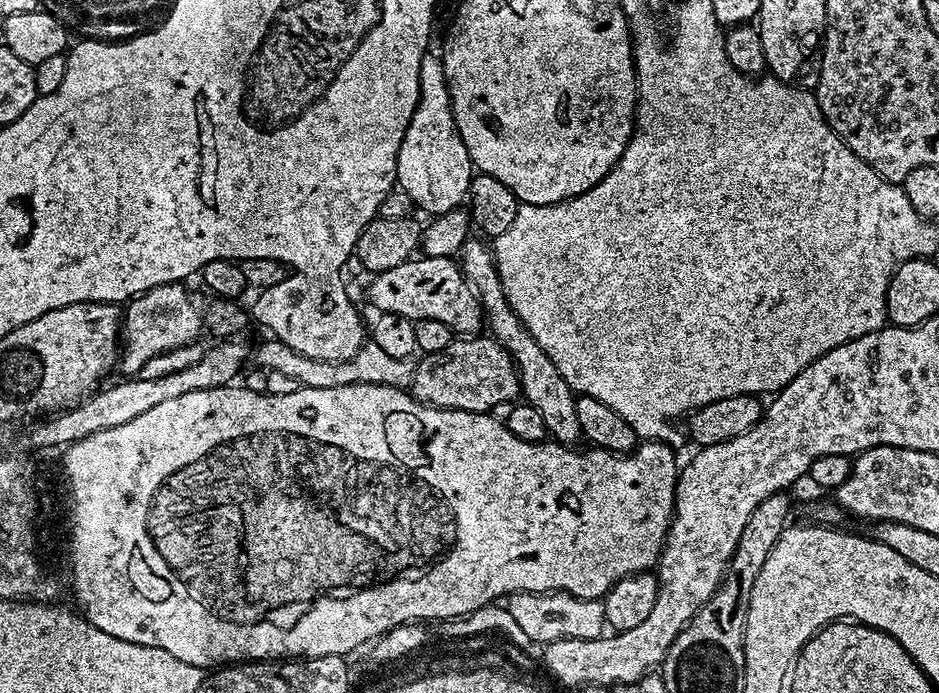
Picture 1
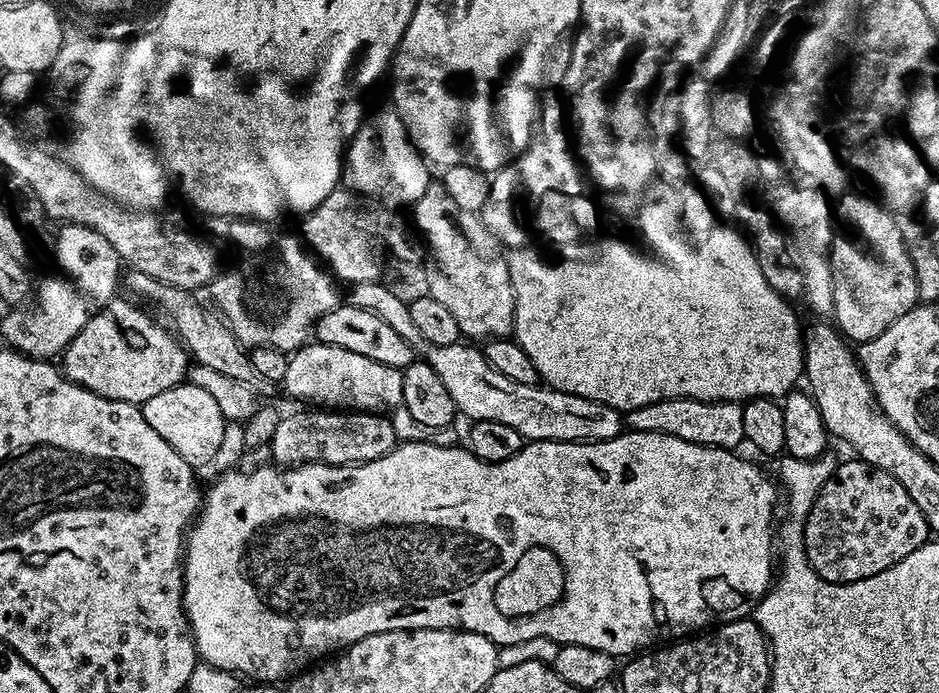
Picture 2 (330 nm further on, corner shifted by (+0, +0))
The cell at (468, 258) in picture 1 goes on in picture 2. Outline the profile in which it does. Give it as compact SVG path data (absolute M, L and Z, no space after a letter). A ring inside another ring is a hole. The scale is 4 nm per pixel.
M440 182L428 185L426 194L414 205L414 212L414 223L424 233L430 249L428 294L454 314L465 337L480 340L476 342L511 337L516 303L506 249L499 236L477 213L462 210Z

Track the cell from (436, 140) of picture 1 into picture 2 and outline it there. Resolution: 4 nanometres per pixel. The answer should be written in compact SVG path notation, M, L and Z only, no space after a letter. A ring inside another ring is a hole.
M384 112L372 125L369 123L356 134L346 154L342 180L361 197L376 202L385 200L388 204L414 206L426 194L434 176L428 173L429 161L418 147L409 125L403 119L400 120L395 120L390 113Z

